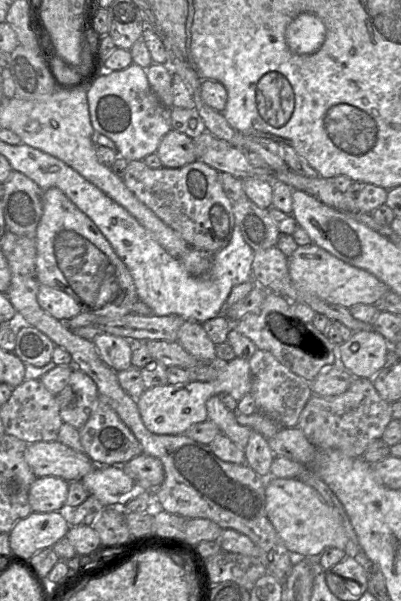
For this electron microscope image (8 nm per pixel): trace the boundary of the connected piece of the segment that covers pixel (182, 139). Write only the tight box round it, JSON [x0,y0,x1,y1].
[156,129,197,168]

